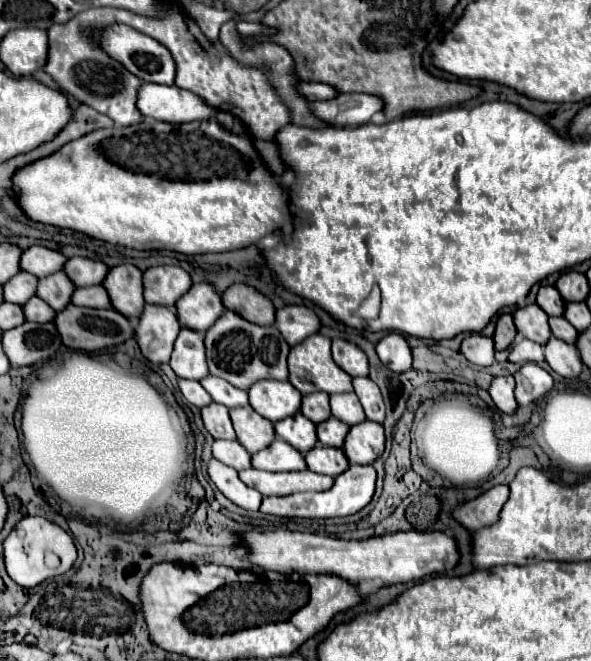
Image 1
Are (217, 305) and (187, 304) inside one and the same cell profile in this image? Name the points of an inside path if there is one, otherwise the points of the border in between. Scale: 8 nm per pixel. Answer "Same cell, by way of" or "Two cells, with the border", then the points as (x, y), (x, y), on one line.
Same cell, by way of (206, 296)

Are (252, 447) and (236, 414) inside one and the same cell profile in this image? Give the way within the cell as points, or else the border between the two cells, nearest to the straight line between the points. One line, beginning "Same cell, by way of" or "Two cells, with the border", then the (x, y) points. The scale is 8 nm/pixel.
Same cell, by way of (251, 430)

